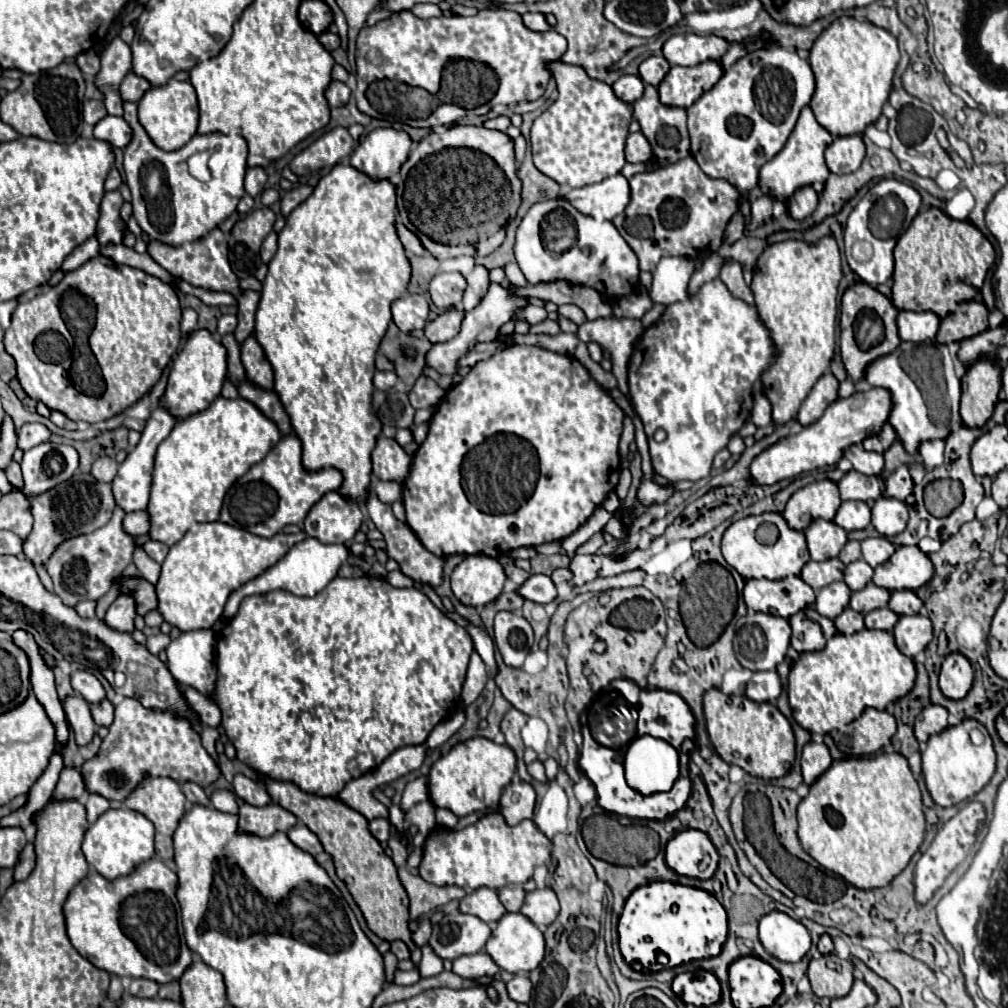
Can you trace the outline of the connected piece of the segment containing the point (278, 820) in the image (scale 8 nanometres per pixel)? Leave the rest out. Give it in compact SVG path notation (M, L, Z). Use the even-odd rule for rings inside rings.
M243 803L237 811L237 817L239 817L239 831L259 837L271 837L277 831L287 833L297 823L293 813L275 803L265 807L253 807L249 803Z

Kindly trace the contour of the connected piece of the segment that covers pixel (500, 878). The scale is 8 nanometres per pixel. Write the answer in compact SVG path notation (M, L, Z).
M489 813L477 823L461 831L435 827L423 847L423 863L419 873L433 885L457 885L463 889L479 887L505 887L519 885L531 879L537 865L547 863L551 857L551 841L535 827L533 821L521 821L509 827L499 813Z

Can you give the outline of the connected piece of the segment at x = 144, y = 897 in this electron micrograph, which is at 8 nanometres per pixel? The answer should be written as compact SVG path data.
M149 859L131 875L115 881L91 871L65 903L67 933L73 947L95 967L119 977L131 977L131 967L143 965L133 977L147 977L159 985L179 981L191 965L193 953L185 943L175 887L179 887L175 871L159 859Z

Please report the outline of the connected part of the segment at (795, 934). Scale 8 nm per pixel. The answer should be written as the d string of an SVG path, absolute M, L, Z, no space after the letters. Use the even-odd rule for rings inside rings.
M771 911L759 921L759 941L773 957L795 963L811 947L811 937L805 925L781 911Z

